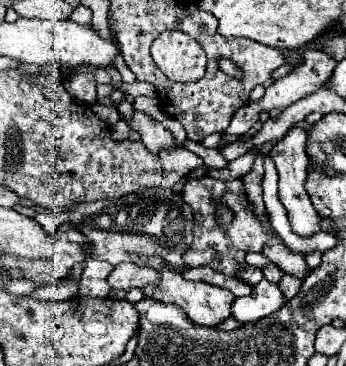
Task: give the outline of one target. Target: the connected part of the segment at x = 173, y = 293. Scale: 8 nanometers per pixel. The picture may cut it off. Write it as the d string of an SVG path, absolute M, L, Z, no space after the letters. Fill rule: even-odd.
M171 268L161 270L161 284L155 288L145 288L145 296L155 298L163 304L175 304L185 312L185 316L191 322L201 324L201 326L209 326L209 328L231 318L231 304L235 300L235 296L231 296L231 292L227 292L227 290L211 288L209 284L203 284L203 282L189 282L179 272L171 272Z

